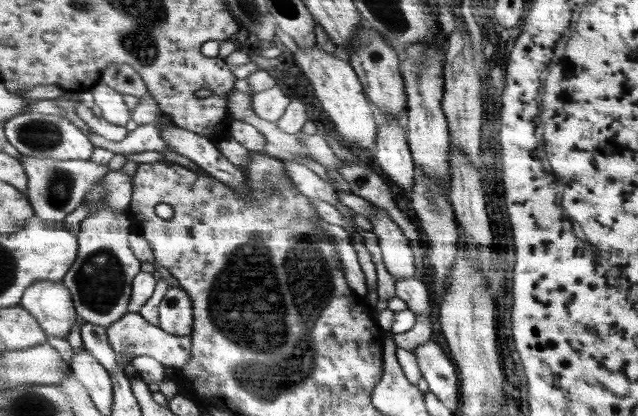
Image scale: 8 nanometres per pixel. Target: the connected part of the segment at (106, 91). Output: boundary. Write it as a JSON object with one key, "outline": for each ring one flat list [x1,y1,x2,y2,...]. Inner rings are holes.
{"outline":[[100,83,93,89,95,105,103,111,103,119,109,123,125,126,131,119,132,112,124,101,124,95,107,87,106,83]]}

